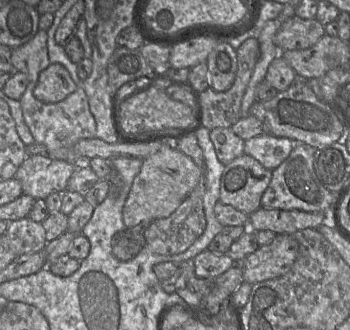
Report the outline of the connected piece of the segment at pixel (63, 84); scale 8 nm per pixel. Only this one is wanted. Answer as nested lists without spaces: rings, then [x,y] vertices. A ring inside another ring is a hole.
[[[49,64],[38,76],[33,90],[36,99],[43,103],[57,103],[75,92],[78,85],[61,64]]]

